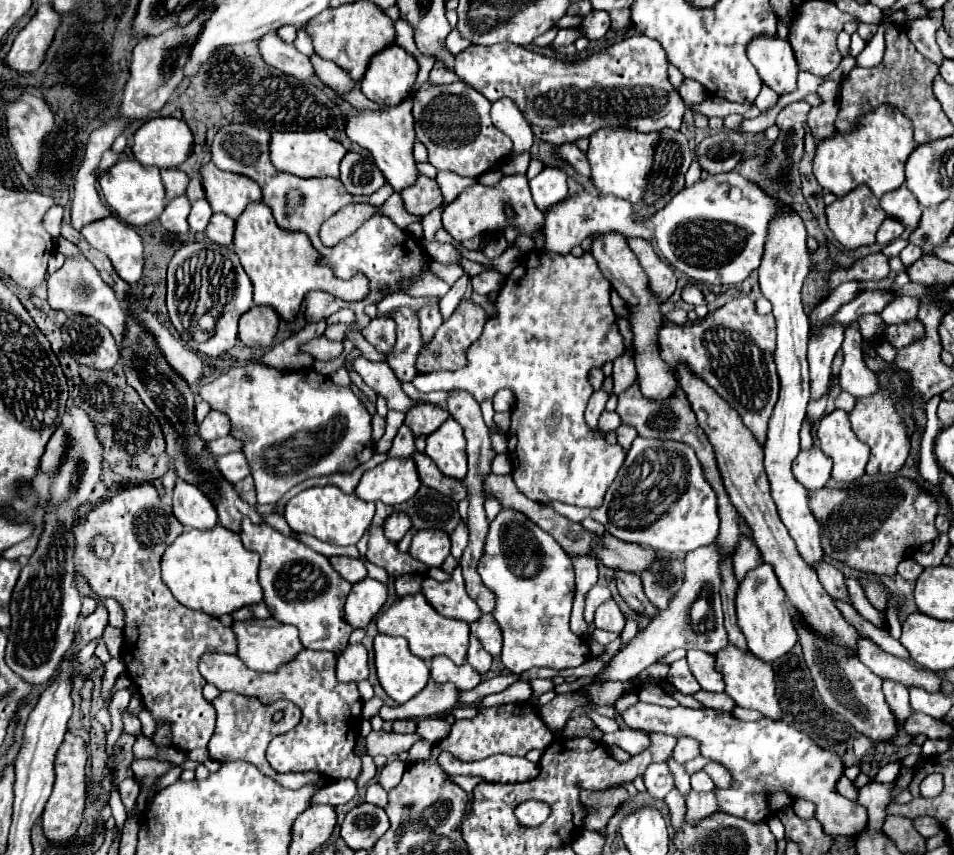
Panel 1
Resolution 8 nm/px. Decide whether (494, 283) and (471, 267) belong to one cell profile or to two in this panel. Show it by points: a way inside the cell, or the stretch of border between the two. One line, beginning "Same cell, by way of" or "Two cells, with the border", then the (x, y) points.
Two cells, with the border (471, 278), (475, 278), (476, 276), (493, 269)

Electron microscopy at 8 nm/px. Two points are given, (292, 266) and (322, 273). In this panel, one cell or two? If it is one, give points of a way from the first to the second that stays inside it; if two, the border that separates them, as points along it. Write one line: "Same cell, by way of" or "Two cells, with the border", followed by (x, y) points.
Same cell, by way of (307, 268)

